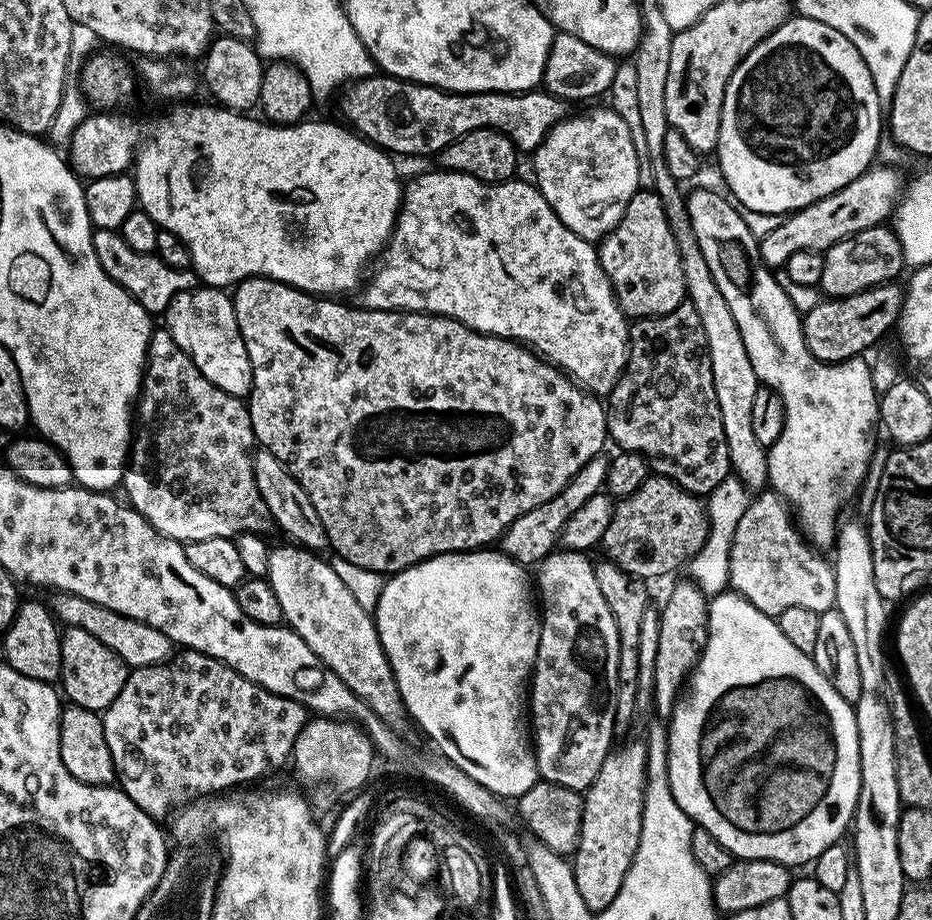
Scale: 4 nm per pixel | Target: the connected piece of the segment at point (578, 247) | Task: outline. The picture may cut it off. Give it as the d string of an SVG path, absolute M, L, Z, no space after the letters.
M435 171L424 172L421 176L414 177L409 184L407 181L403 185L400 213L396 215L396 226L392 229L392 236L388 243L384 245L382 259L375 265L377 266L376 273L372 277L371 275L367 277L359 293L359 296L361 295L359 303L363 307L383 312L431 312L434 316L449 316L451 320L470 326L475 332L484 332L488 336L501 336L531 348L533 352L543 356L549 364L553 364L572 377L581 388L593 394L611 392L616 379L624 373L624 364L628 361L630 324L602 270L599 251L560 221L558 214L550 206L550 202L546 202L546 198L535 183L528 181L527 184L526 181L520 180L521 178L513 178L505 180L502 184L483 184L470 174Z

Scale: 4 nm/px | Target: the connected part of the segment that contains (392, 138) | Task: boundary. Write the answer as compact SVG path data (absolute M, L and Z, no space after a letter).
M373 74L353 80L339 93L340 112L343 123L358 136L363 136L370 144L384 149L389 154L400 156L432 156L435 157L450 142L462 138L462 134L470 134L470 130L493 128L505 132L521 153L531 154L554 130L558 122L562 122L570 114L567 100L559 100L543 90L530 92L446 92L442 88L432 88L428 84L416 84L413 80L399 80L396 76Z

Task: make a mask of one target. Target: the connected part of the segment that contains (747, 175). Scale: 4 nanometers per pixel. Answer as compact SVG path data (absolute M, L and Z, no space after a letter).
M801 14L793 15L782 26L778 26L778 30L774 30L774 34L770 34L762 42L758 42L758 46L754 46L754 50L750 50L750 54L746 54L746 58L742 58L742 62L734 70L734 74L730 78L730 82L726 86L726 98L722 106L722 122L720 123L720 141L716 144L715 155L718 159L718 165L724 175L727 184L727 191L738 196L743 205L748 206L750 210L756 211L761 217L776 216L783 217L785 214L791 214L798 208L805 208L814 202L818 202L822 198L826 198L830 194L834 194L838 190L842 190L842 186L846 186L854 178L858 178L863 172L868 171L870 165L877 159L878 149L882 139L882 105L878 94L874 90L874 78L870 74L870 70L866 66L866 62L862 62L862 54L858 54L858 50L854 50L854 42L850 42L850 38L846 38L846 34L838 34L838 30L834 30L834 26L826 26L826 22L814 21L813 18L804 17Z

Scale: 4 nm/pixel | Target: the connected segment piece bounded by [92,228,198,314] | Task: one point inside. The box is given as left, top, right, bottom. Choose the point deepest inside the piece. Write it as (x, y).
(153, 284)

